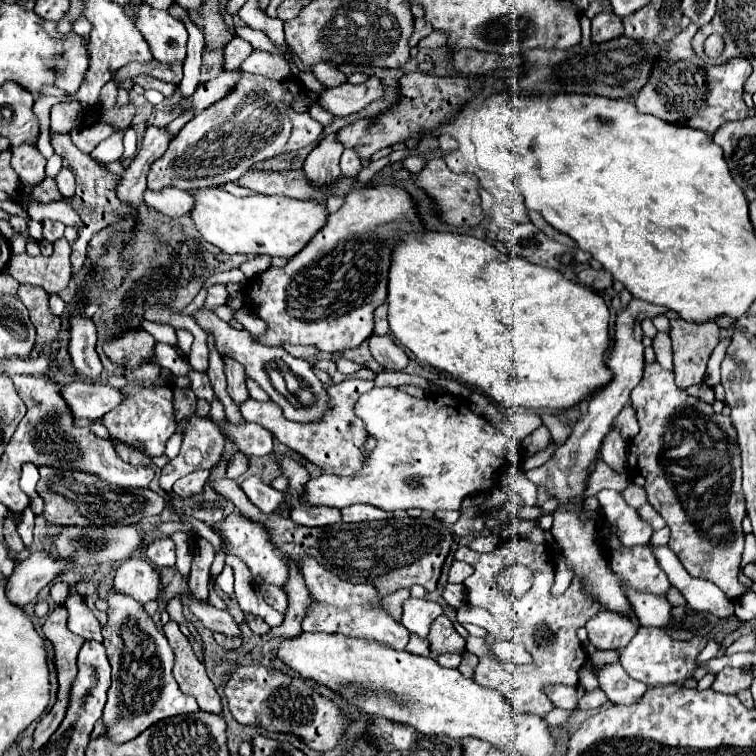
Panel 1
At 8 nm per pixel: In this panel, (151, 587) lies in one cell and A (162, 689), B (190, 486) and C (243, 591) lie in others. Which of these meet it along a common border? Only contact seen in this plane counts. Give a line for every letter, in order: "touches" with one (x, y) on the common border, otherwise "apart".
A: touches (128, 595)
B: apart
C: apart

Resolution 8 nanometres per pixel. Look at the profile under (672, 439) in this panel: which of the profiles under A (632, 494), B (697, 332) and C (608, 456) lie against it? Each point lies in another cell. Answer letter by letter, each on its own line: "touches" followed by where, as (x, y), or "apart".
A: touches (643, 488)
B: touches (677, 382)
C: touches (627, 456)

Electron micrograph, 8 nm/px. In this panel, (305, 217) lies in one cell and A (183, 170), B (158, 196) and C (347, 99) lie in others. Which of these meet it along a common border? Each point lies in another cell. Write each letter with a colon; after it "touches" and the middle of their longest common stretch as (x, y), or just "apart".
A: touches (206, 187)
B: touches (193, 201)
C: apart

